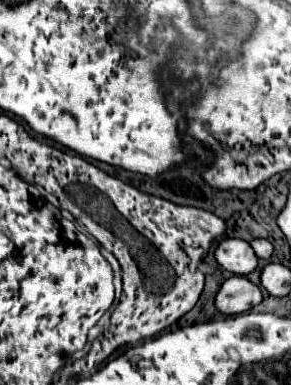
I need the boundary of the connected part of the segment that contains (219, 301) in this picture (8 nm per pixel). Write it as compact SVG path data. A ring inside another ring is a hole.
M229 277L217 297L215 297L215 307L223 313L223 315L239 315L245 313L253 307L257 307L263 301L263 293L261 287L257 287L255 283L251 283L247 277Z

